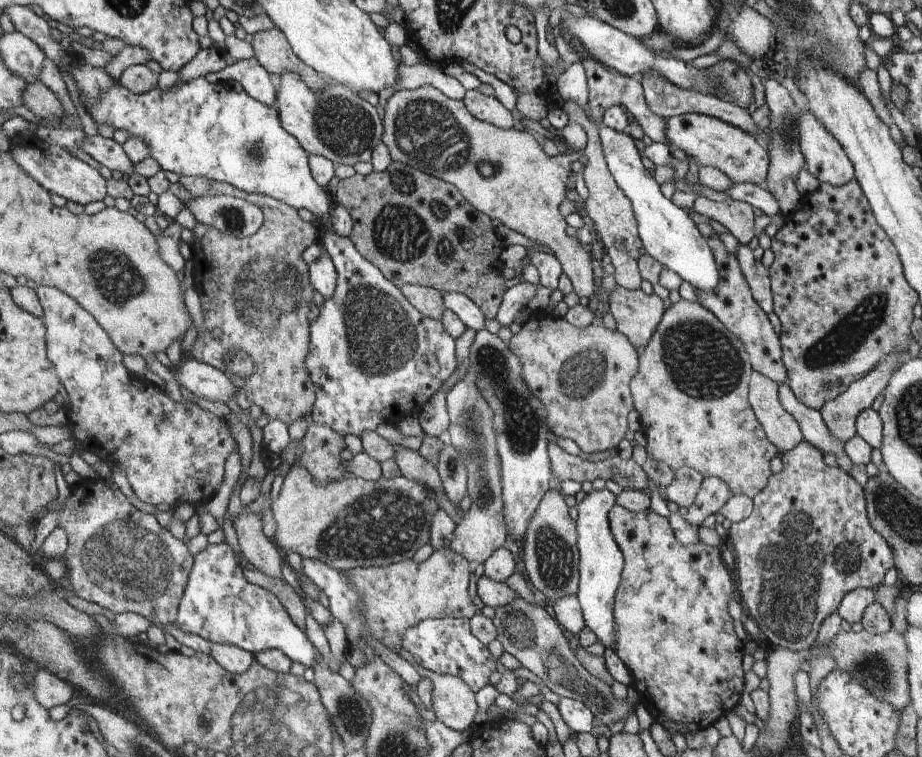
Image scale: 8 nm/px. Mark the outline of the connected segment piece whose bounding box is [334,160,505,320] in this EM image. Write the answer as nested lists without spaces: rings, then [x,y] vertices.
[[[392,161],[386,170],[373,170],[368,175],[355,173],[340,179],[334,194],[336,204],[343,206],[353,220],[349,234],[359,253],[368,262],[375,263],[396,286],[414,283],[435,287],[441,292],[456,291],[466,295],[492,320],[502,308],[504,282],[500,276],[502,240],[496,238],[488,215],[476,210],[452,183],[411,167],[408,163]]]

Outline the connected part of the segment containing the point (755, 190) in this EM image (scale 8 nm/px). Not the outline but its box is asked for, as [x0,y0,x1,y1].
[724,183,782,217]

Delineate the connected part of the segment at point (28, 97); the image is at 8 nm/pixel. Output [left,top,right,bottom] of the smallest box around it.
[23,80,65,120]

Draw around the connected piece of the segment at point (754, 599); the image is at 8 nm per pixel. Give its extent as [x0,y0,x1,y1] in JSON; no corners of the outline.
[726,440,895,651]

